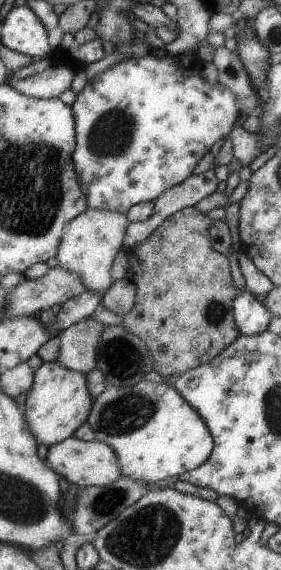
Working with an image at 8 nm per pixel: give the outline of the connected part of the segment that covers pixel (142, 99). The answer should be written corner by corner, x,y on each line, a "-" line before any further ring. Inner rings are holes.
197,51
187,52
172,56
171,54
155,54
148,52
140,56
132,56
115,63
106,71
97,73
89,80
83,90
78,93
75,103
72,106
76,121
76,148
72,158
75,171
78,173
78,180
83,195
86,197
88,209
102,209
116,211
126,214
134,205
141,202
155,201
166,189
181,183
189,178
199,160
209,152
211,147
219,139
227,138
232,130
233,124
238,119
239,105
236,95
221,82
210,84
201,76
203,61

